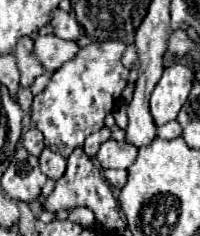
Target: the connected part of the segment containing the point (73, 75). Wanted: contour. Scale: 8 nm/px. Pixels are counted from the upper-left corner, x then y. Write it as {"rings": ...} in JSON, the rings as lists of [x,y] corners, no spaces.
{"rings":[[[104,40],[104,42],[90,42],[88,46],[80,48],[78,54],[66,62],[64,66],[60,66],[60,70],[56,70],[46,86],[44,92],[40,92],[38,96],[34,96],[32,102],[32,126],[36,126],[42,134],[44,134],[44,144],[52,150],[58,152],[62,156],[70,156],[74,148],[82,146],[86,136],[92,132],[98,132],[104,126],[104,118],[108,112],[114,110],[114,106],[120,100],[122,90],[128,84],[128,68],[122,66],[120,58],[126,50],[126,44],[120,40]]]}

